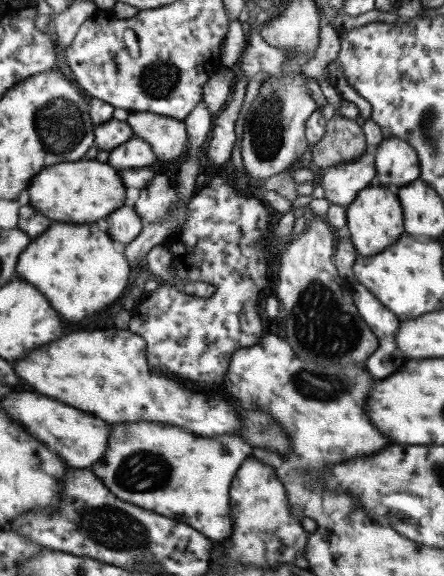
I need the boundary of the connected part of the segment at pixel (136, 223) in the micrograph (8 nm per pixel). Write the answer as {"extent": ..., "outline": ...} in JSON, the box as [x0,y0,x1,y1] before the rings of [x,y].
{"extent":[108,206,145,248],"outline":[[[124,206],[116,216],[108,216],[108,233],[123,248],[134,242],[144,230],[145,222],[135,208]]]}

